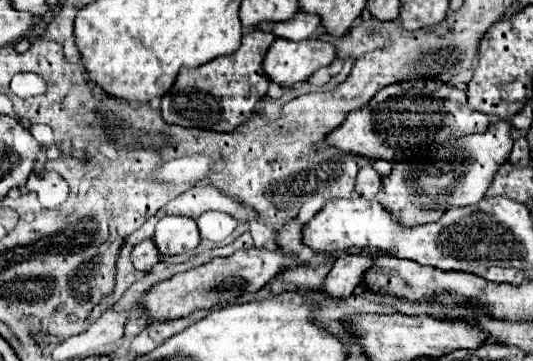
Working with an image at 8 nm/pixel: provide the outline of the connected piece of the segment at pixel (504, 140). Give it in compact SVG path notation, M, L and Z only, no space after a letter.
M497 121L487 127L485 133L449 137L443 145L427 147L419 153L417 161L395 163L393 171L383 177L383 187L377 201L393 215L397 223L405 227L417 227L439 221L439 217L451 207L465 207L479 203L485 197L497 169L509 159L513 139L509 135L511 125Z

